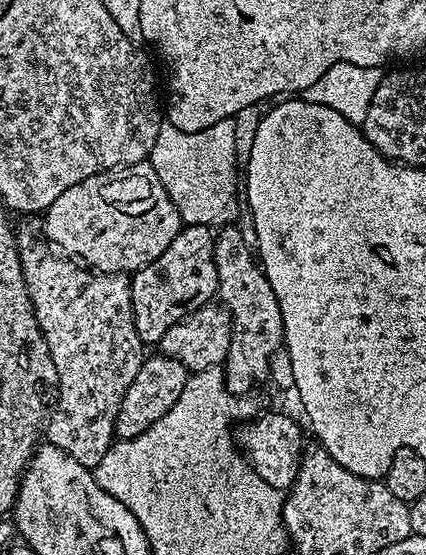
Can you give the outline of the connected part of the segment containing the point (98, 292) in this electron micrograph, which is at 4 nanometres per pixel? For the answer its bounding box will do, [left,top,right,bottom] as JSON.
[17,233,144,471]

